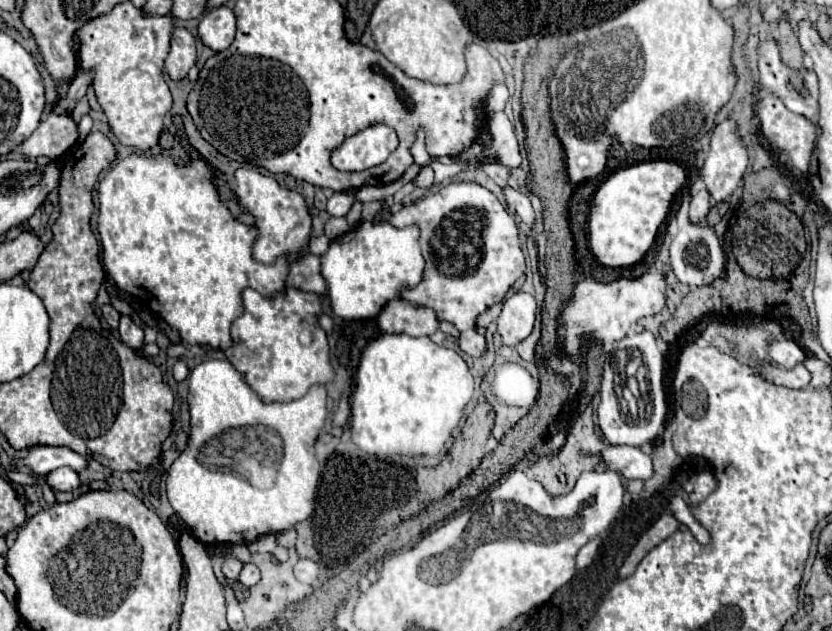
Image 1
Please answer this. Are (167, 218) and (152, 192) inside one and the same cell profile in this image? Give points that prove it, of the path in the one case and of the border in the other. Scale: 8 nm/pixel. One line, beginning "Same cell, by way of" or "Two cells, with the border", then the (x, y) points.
Same cell, by way of (163, 220), (159, 199)

